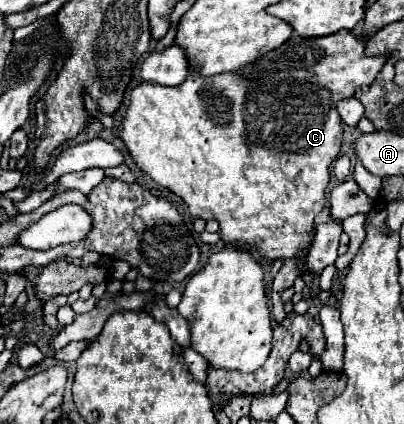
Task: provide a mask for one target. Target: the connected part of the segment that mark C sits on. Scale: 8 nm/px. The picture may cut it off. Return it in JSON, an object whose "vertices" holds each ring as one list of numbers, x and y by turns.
{"vertices":[[338,31,334,35,326,37,316,37,316,39,304,39,300,35,292,35,284,43,284,53,282,47,256,59,254,63,248,63,248,67,240,67,230,73,220,73,216,77,204,77,200,81,200,75,188,75,186,81,178,87,162,87,154,83,140,83,132,89,130,93,130,105,126,109,126,115,118,127,118,135,128,147,134,163,148,173,156,183,162,187,170,189,178,197,184,199,188,205,190,213,194,217,202,219,216,219,220,223,220,235,224,241,244,241,252,245,256,251,260,251,266,259,276,261,276,259,294,259,296,255,304,257,310,241,314,237,314,217,324,209,326,203,326,187,330,183,330,163,338,157,340,145,342,145,342,119,336,111,336,103,346,97,354,97,356,89,362,85,370,85,376,75,380,73,382,65,386,63,386,57,366,57,364,55,364,39,354,35,352,31]]}

